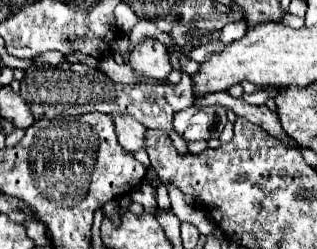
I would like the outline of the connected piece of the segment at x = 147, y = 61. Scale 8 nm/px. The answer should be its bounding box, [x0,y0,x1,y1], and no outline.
[129,40,171,82]

